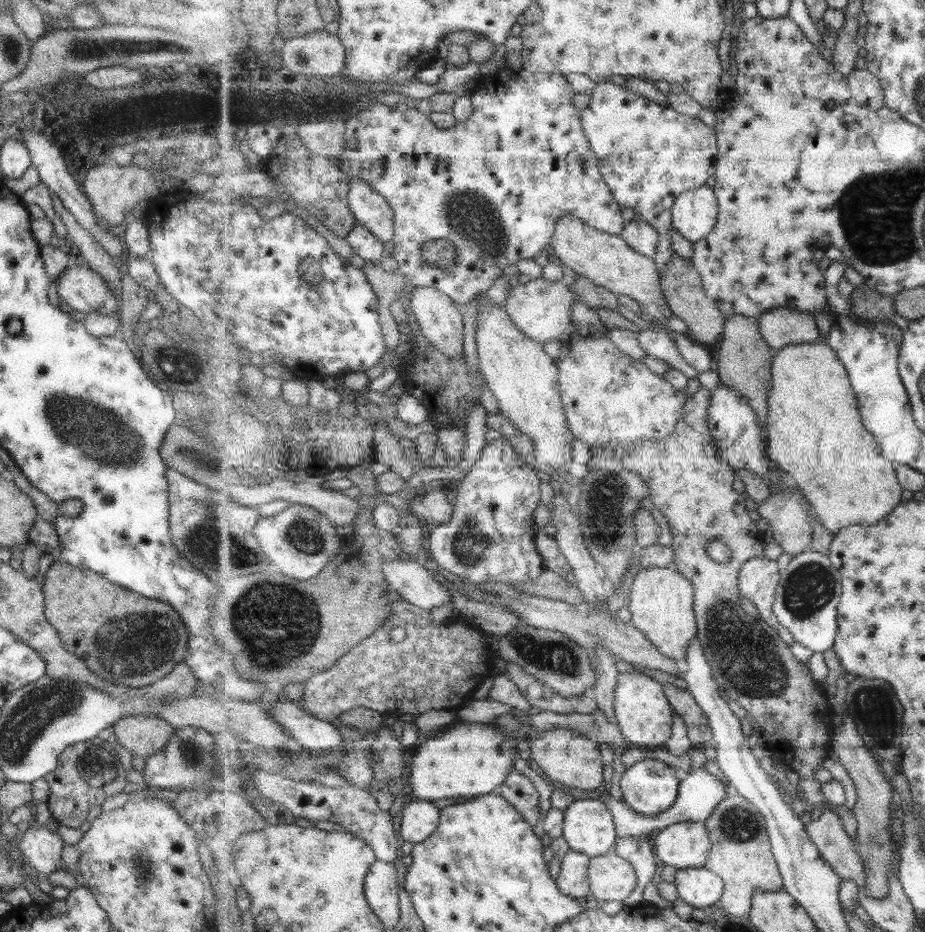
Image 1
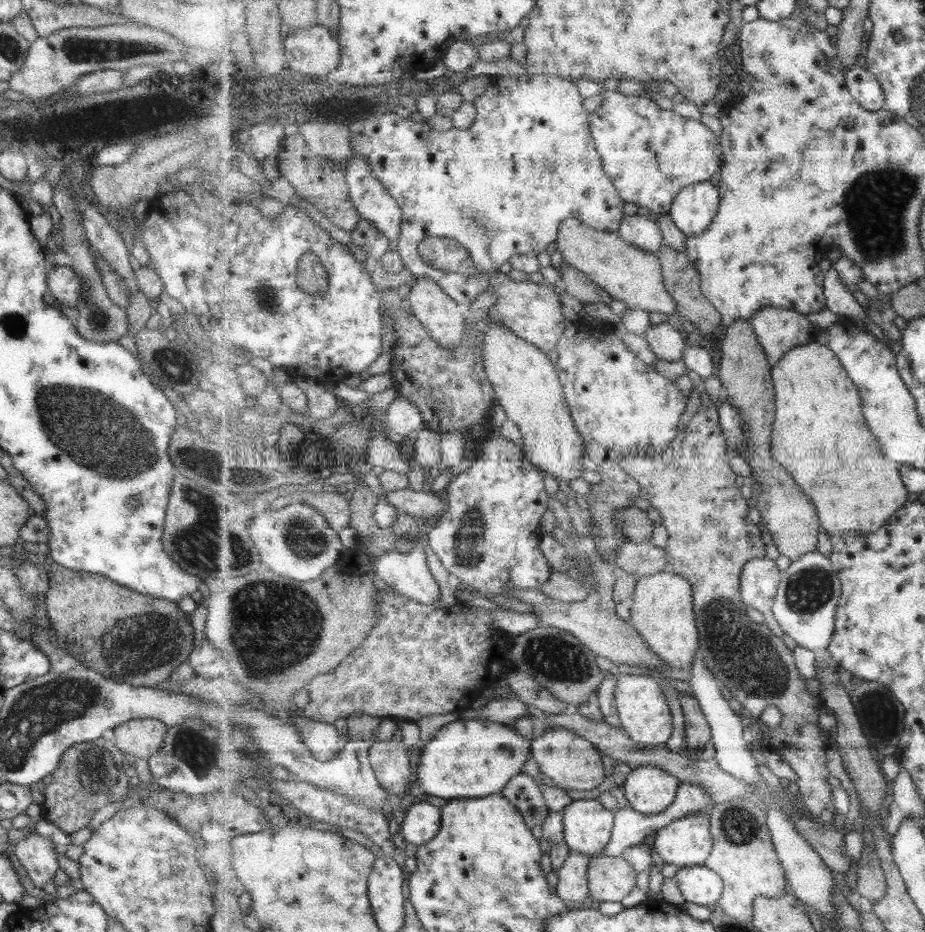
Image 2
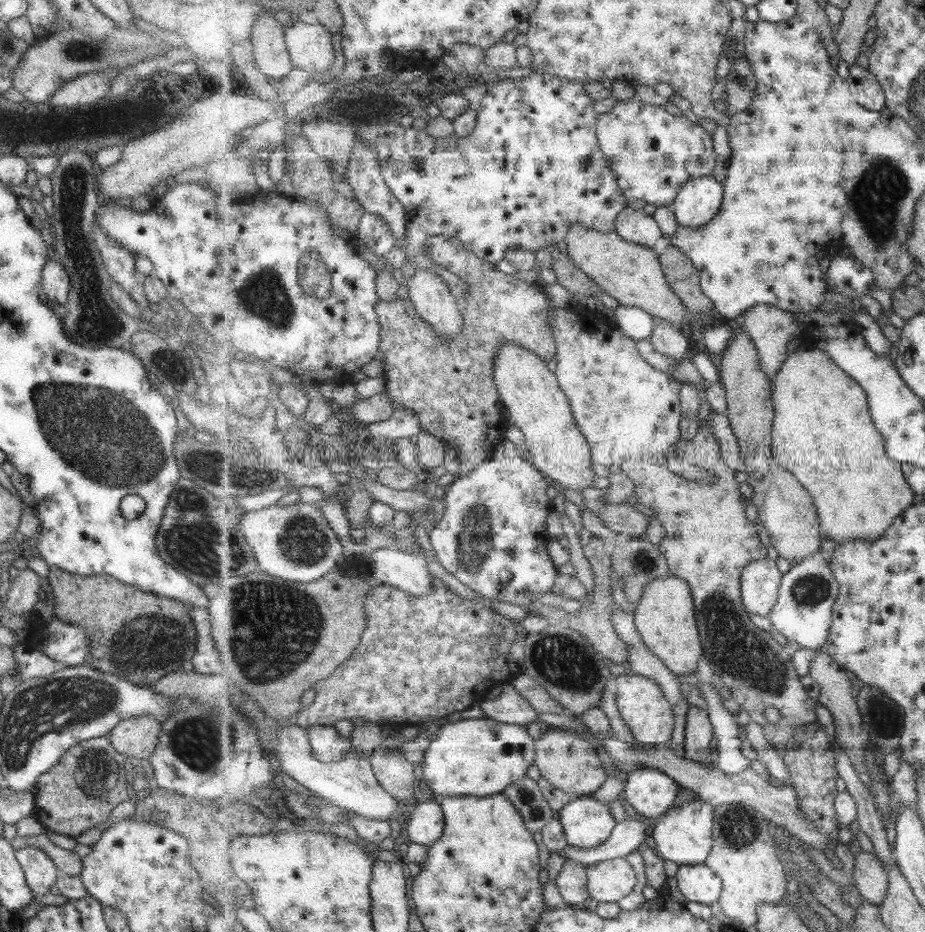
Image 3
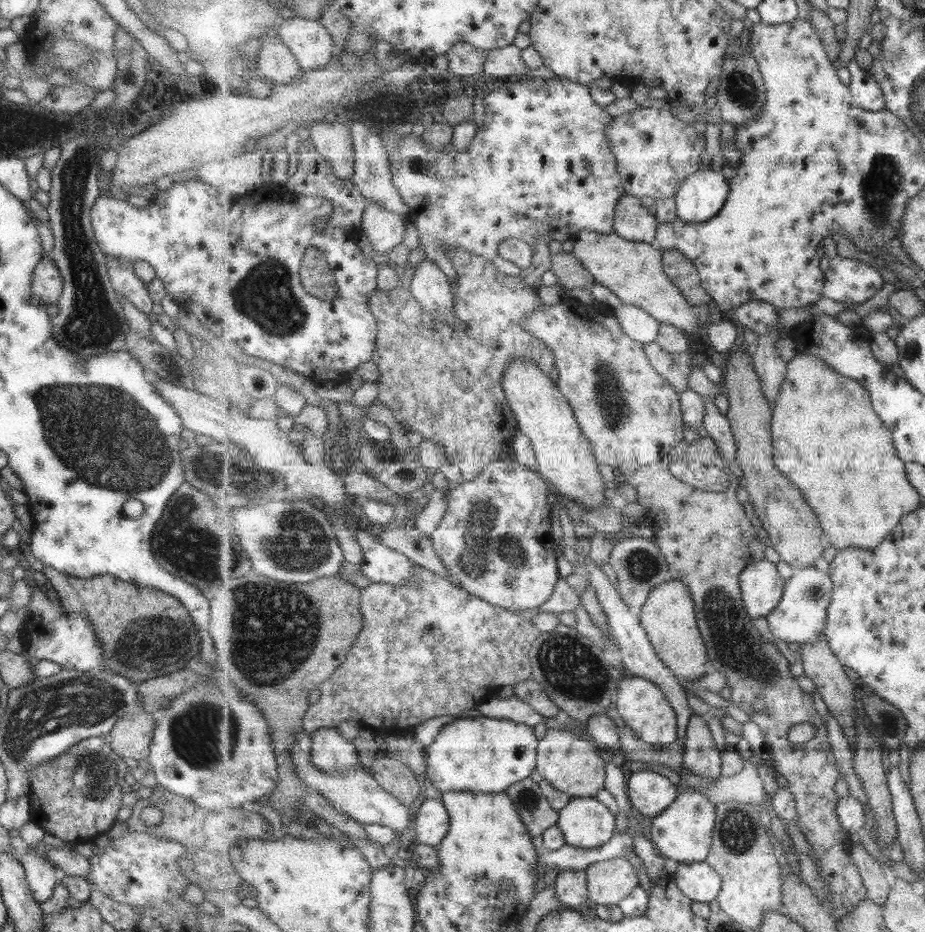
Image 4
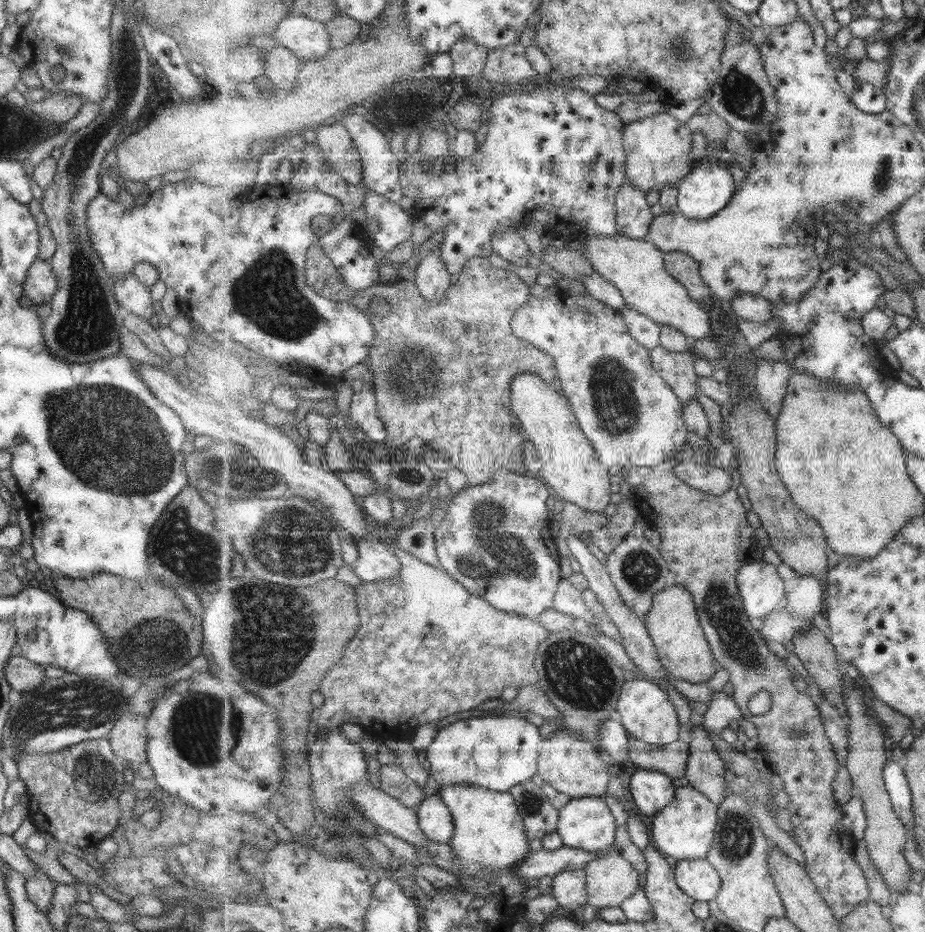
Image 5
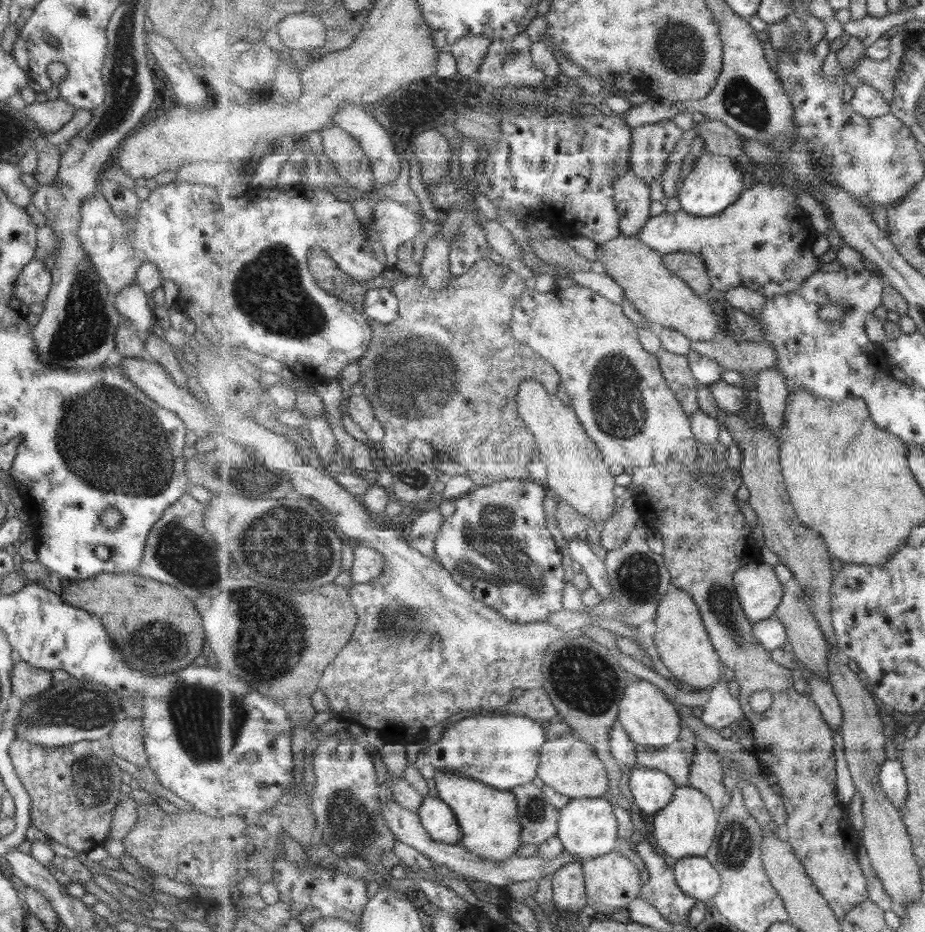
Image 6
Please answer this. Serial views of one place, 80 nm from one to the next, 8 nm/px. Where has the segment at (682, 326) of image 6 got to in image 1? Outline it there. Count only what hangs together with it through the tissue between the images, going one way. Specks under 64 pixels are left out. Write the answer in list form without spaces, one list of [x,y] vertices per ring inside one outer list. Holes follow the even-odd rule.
[[[563,216],[557,222],[550,251],[569,269],[590,278],[595,284],[604,286],[613,294],[629,296],[643,306],[648,304],[669,304],[662,289],[662,275],[657,264],[646,255],[631,248],[622,236],[611,235],[586,223],[575,216]]]

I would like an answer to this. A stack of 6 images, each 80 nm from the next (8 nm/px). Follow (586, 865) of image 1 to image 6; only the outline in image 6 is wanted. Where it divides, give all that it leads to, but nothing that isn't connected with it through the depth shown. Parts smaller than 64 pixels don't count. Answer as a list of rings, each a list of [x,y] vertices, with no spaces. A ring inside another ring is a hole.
[[[581,860],[568,862],[551,877],[557,910],[579,913],[587,906],[586,874]]]

